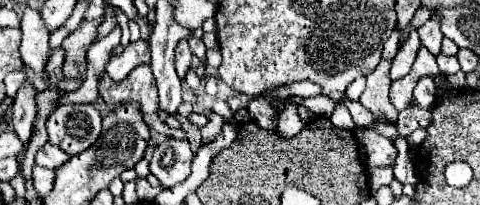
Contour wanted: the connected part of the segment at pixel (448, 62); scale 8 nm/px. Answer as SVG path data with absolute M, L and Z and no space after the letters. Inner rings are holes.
M440 54L440 56L436 56L436 62L438 62L438 66L440 66L440 70L442 70L442 74L444 74L444 76L456 74L456 72L460 70L456 56L446 56L446 54Z

